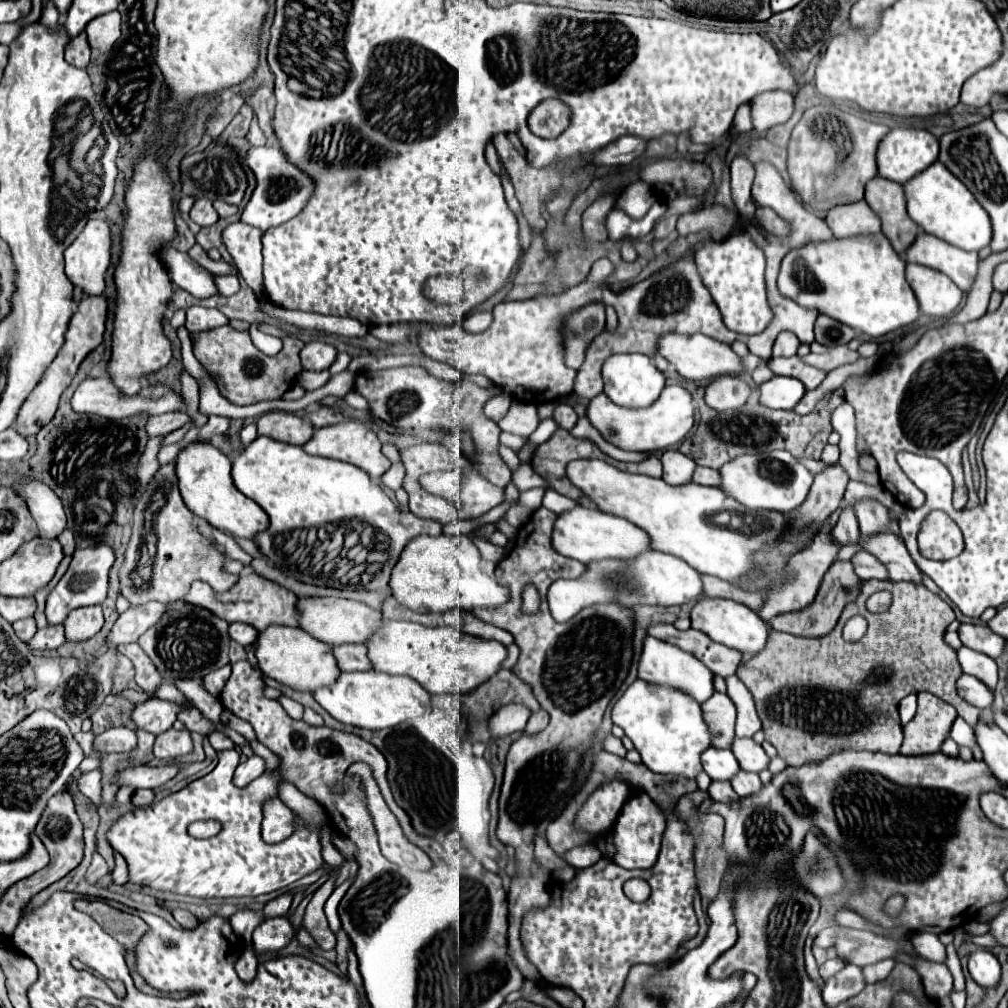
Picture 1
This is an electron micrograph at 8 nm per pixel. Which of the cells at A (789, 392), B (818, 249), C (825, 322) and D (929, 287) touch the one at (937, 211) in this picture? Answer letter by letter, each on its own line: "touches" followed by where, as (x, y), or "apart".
A: apart
B: apart
C: apart
D: apart

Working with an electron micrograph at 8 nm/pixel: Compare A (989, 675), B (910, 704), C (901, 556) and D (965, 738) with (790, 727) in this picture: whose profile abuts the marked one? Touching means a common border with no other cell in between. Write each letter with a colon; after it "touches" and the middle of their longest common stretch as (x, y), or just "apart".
A: touches (958, 662)
B: touches (898, 707)
C: touches (903, 581)
D: touches (964, 720)

